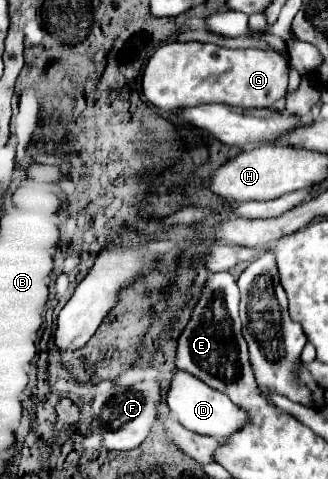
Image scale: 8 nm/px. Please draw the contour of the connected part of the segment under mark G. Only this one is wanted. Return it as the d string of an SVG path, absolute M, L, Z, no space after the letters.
M169 42L151 56L145 68L143 94L153 106L167 112L201 104L267 108L287 94L287 64L273 50L233 50L203 42Z

